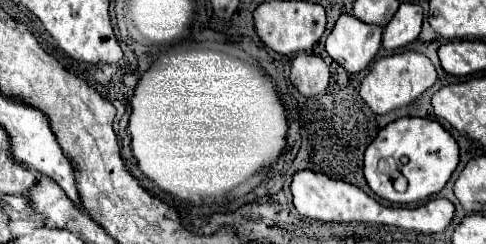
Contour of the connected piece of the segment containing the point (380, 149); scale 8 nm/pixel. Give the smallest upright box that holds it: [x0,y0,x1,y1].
[363,118,459,204]

